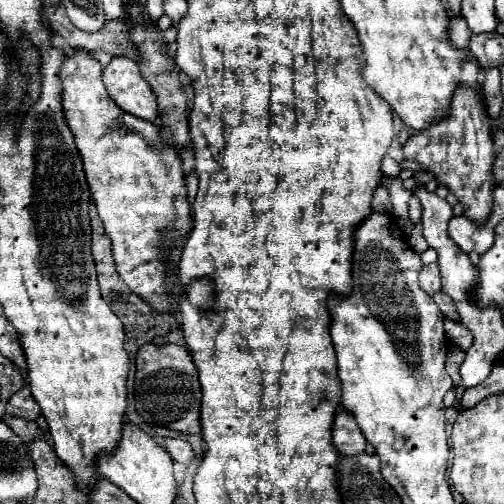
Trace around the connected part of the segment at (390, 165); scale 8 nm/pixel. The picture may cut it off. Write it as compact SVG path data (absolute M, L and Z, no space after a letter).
M386 156L384 164L382 164L382 172L384 172L384 176L388 176L388 178L394 180L394 178L400 176L400 164L396 160L392 160L390 156Z

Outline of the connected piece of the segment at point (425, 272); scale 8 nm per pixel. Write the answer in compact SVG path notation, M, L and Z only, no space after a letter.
M428 264L422 268L420 272L420 288L424 288L424 292L428 292L430 296L440 292L442 290L442 284L440 284L440 270L438 270L438 264Z

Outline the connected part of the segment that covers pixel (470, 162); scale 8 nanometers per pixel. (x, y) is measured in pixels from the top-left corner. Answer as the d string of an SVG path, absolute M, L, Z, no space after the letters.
M458 88L452 100L450 116L432 124L422 132L414 132L404 144L404 156L426 166L452 194L464 204L464 216L484 222L492 210L492 164L494 144L490 136L490 120L486 106L472 88Z

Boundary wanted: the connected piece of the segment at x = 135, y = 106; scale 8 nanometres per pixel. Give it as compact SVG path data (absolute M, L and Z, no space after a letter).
M116 56L102 74L108 96L118 108L142 120L154 122L158 118L158 104L152 88L142 78L140 68L126 56Z

